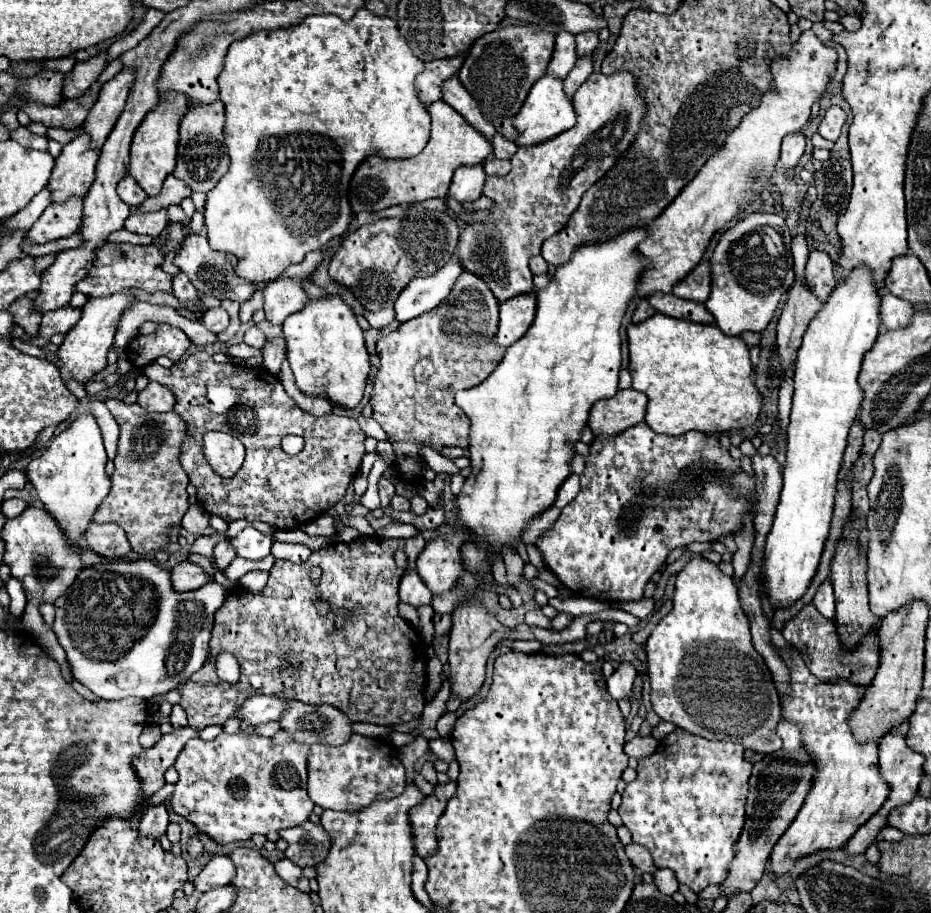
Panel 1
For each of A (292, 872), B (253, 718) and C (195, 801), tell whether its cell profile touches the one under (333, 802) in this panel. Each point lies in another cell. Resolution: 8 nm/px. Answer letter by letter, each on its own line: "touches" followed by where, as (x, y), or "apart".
A: apart
B: apart
C: touches (306, 778)

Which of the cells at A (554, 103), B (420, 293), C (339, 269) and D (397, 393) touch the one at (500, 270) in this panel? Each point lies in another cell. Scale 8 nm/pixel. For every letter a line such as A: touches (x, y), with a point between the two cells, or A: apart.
A: touches (558, 133)
B: touches (460, 261)
C: touches (457, 241)
D: touches (485, 283)

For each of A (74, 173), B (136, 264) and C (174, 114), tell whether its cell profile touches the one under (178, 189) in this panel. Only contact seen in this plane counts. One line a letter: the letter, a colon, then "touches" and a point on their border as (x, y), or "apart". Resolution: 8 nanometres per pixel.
A: apart
B: apart
C: touches (161, 186)

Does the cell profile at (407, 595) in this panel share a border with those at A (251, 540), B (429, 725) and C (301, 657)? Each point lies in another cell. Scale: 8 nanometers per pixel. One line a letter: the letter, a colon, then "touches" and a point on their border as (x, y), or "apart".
A: apart
B: apart
C: touches (398, 585)

